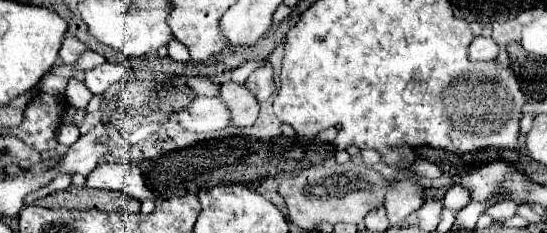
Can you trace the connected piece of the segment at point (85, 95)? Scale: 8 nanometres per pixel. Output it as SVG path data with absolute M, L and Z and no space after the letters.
M72 79L68 83L68 89L66 89L66 97L68 97L68 103L78 107L78 109L84 109L88 105L88 101L92 99L92 93L88 91L88 87L84 83L80 83L78 79Z

